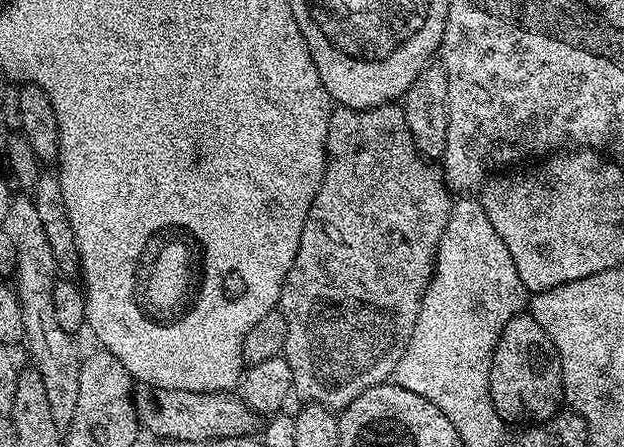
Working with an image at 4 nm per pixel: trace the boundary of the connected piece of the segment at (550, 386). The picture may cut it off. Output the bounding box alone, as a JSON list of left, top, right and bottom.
[489,312,562,424]

